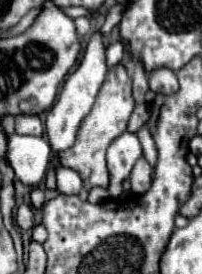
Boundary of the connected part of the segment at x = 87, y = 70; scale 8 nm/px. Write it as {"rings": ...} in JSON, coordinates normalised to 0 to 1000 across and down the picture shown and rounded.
{"rings":[[[480,117],[450,131],[421,204],[401,219],[401,234],[381,241],[371,263],[351,263],[312,307],[312,328],[282,358],[282,372],[262,380],[262,394],[233,409],[233,438],[223,438],[223,489],[243,504],[243,526],[272,555],[312,555],[332,540],[351,540],[351,526],[371,526],[371,496],[381,474],[401,460],[401,445],[421,438],[421,423],[450,409],[460,365],[520,292],[520,263],[530,263],[530,234],[520,234],[520,146],[510,131]]]}

